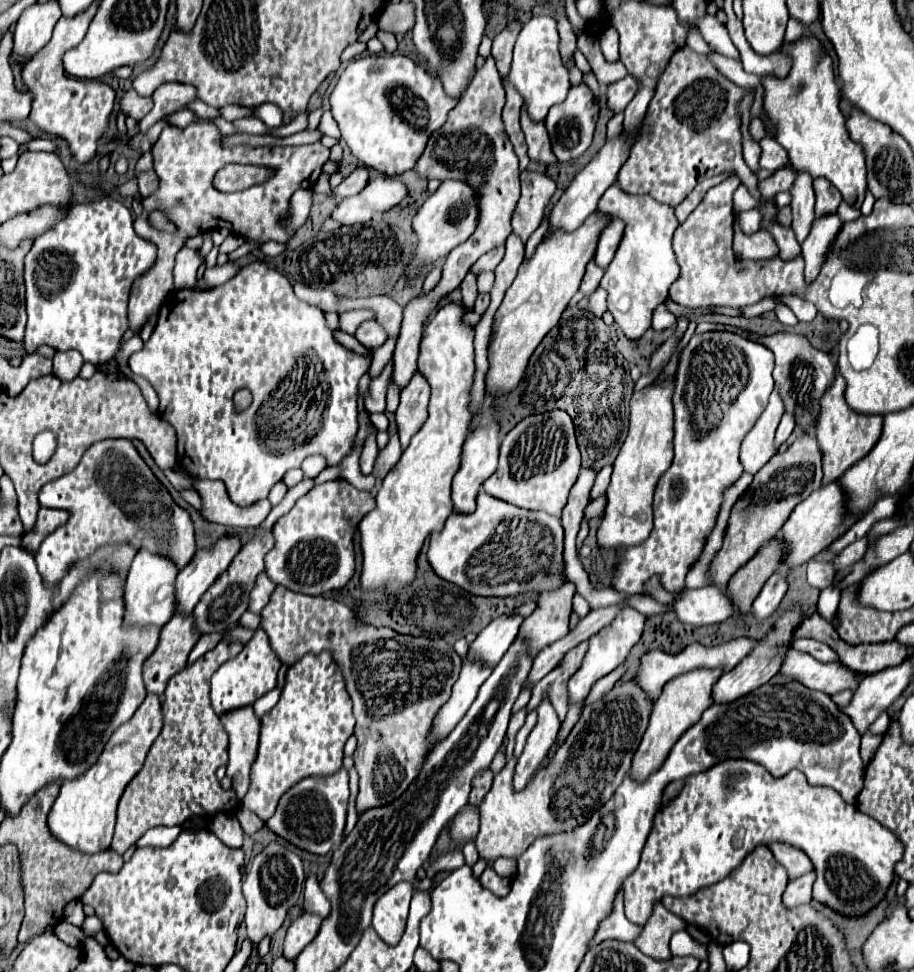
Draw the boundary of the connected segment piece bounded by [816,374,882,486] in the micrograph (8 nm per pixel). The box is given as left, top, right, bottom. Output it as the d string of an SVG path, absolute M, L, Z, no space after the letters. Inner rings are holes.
M836 374L834 384L826 390L826 394L822 396L822 402L820 402L822 412L820 412L818 424L816 424L816 438L818 438L818 446L822 450L822 470L824 470L822 484L824 486L838 480L846 468L850 468L854 462L864 458L864 454L868 454L868 450L872 450L872 446L878 442L880 430L882 430L880 414L864 416L864 414L856 414L854 410L850 410L846 406L844 386L846 386L844 380L840 378L840 374Z

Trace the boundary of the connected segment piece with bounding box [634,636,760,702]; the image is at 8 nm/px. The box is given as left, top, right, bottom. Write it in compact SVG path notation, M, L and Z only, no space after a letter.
M742 636L742 638L734 638L734 640L718 644L718 646L704 646L700 642L694 642L694 644L686 646L684 650L680 650L678 654L670 654L670 652L664 652L664 650L646 650L640 658L640 668L638 668L638 674L636 674L634 682L646 692L650 702L656 702L656 698L662 694L664 684L670 682L672 678L676 678L680 674L686 674L686 672L692 672L692 670L698 670L698 668L722 668L724 672L728 672L744 656L748 656L754 650L754 646L758 646L758 644L760 644L760 640Z

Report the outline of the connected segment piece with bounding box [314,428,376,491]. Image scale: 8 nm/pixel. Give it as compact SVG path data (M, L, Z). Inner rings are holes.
M366 428L358 430L356 436L356 448L350 456L346 456L338 466L326 467L315 479L315 485L324 483L330 480L343 479L352 484L355 488L361 491L370 491L375 485L375 478L372 475L364 476L360 473L359 458L362 444L366 438Z

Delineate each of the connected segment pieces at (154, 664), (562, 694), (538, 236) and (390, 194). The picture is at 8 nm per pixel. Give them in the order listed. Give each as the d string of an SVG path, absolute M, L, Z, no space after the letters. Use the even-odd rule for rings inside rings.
M172 616L162 628L156 650L144 662L144 684L150 694L162 694L168 680L184 670L194 644L202 634L194 630L192 616Z
M580 642L578 646L574 646L564 662L554 668L548 676L544 676L540 682L538 682L534 688L532 688L531 698L526 706L527 712L535 710L540 704L543 697L547 696L548 700L552 702L556 714L560 716L560 720L564 720L566 712L568 712L568 696L566 696L566 682L568 678L574 674L574 670L578 670L580 662L582 662L582 656L586 652L586 646L588 642Z
M545 219L543 221L544 222L542 222L542 224L539 226L538 230L536 230L536 232L530 236L527 243L525 244L524 259L530 258L534 254L537 246L540 244L545 234L547 233L547 229L550 227L548 219Z
M372 178L362 192L342 198L330 218L340 222L340 226L364 224L374 212L386 212L400 204L406 192L406 186L396 178Z

